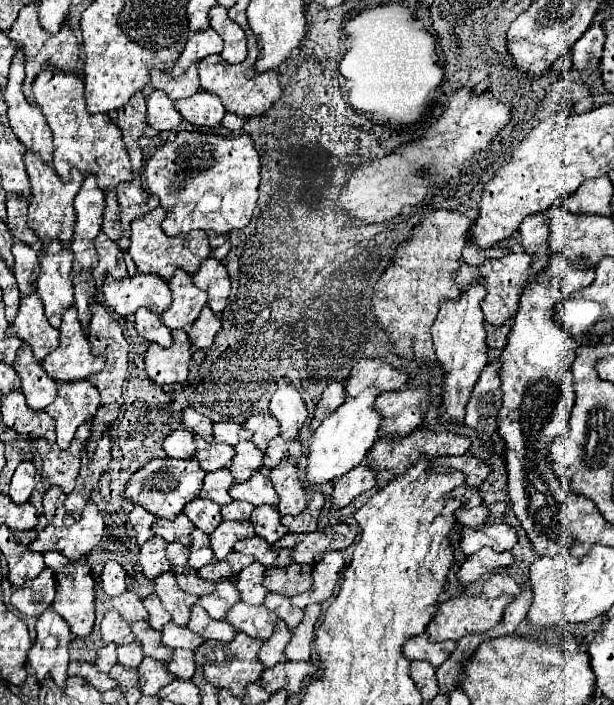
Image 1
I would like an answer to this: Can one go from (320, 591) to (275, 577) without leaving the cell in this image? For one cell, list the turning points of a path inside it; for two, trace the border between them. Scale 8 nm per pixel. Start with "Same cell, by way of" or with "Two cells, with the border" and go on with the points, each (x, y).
Two cells, with the border (291, 598), (295, 597), (296, 595), (305, 593), (308, 589), (310, 589), (313, 583), (313, 566)

